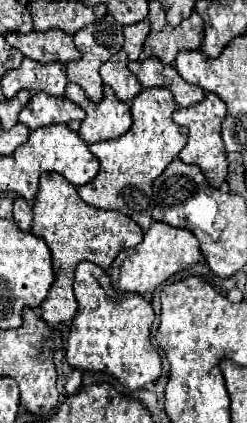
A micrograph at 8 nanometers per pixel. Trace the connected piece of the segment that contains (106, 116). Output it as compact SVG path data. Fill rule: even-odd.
M69 83L65 91L65 99L77 103L87 113L87 117L81 121L79 137L89 145L97 141L117 139L131 129L133 119L131 119L129 105L119 101L111 87L105 87L103 101L95 105L87 99L81 87Z

